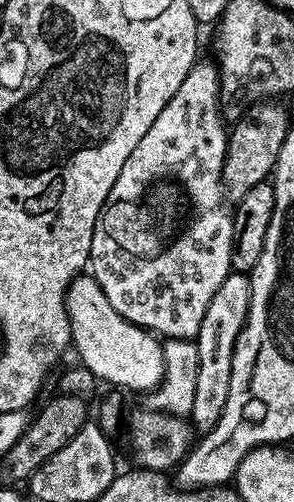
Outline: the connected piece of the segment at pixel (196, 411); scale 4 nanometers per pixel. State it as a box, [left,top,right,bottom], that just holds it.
[190,271,251,434]

